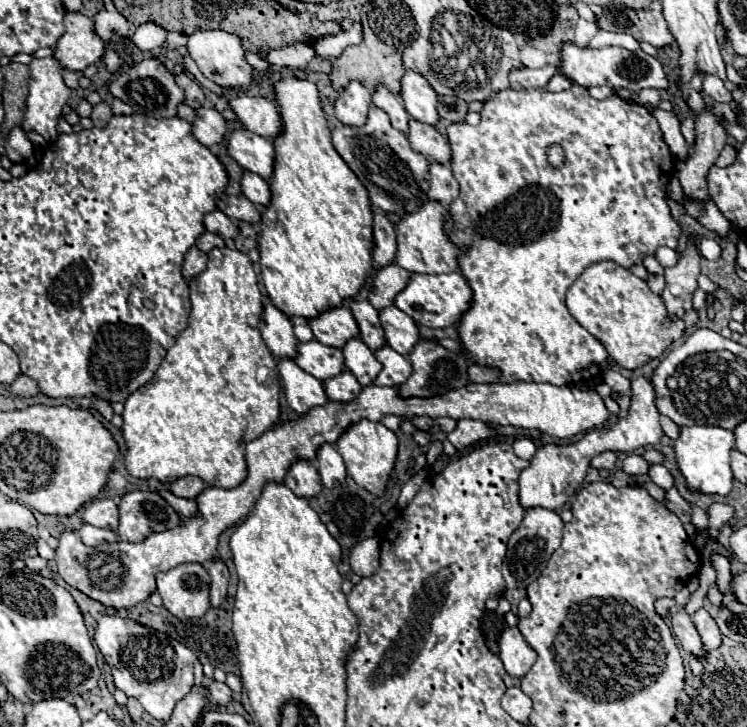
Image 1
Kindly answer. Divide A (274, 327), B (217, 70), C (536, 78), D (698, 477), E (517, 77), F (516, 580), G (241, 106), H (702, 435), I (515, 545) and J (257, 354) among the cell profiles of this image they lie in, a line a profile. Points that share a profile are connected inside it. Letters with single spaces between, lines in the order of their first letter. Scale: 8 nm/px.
A
B
C E
D H
F I
G
J

